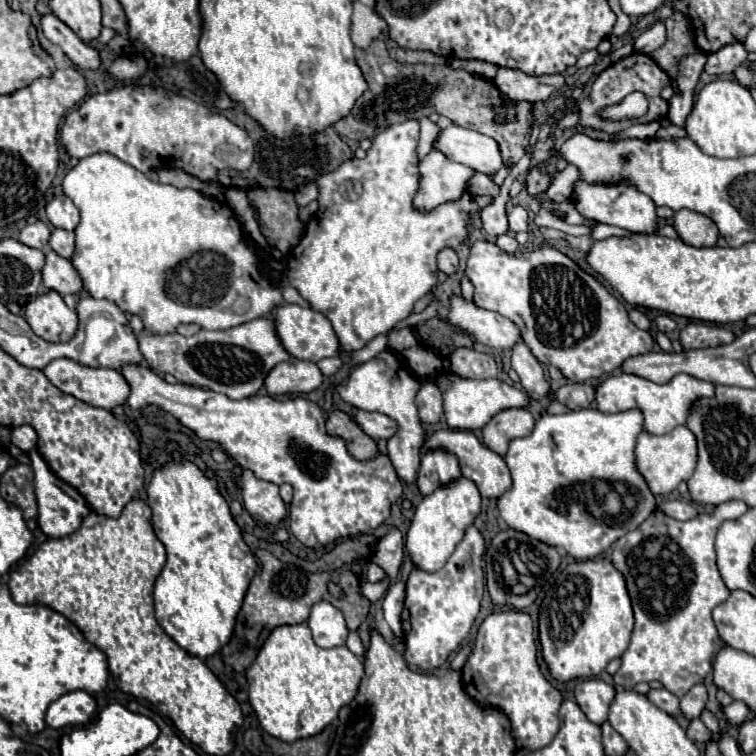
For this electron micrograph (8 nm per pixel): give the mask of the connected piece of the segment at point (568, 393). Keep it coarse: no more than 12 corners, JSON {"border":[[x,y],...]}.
{"border":[[568,382],[558,388],[556,400],[570,410],[590,408],[594,386]]}

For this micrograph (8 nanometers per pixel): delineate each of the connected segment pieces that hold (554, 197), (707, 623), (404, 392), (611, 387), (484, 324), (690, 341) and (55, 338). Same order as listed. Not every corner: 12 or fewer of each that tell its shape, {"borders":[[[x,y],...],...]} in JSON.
{"borders":[[[574,166],[558,172],[546,192],[552,202],[566,202],[578,178]],[[742,500],[624,534],[634,632],[614,682],[684,696],[712,670],[730,594],[714,536]],[[390,350],[336,388],[350,406],[396,420],[388,438],[398,476],[416,480],[424,444],[420,380]],[[614,372],[598,384],[596,408],[638,408],[660,436],[688,418],[714,384],[678,374],[660,386]],[[458,296],[446,320],[494,350],[522,340],[498,312]],[[690,322],[680,332],[684,350],[734,340],[728,328]],[[54,290],[32,298],[24,318],[46,342],[68,342],[76,312]]]}

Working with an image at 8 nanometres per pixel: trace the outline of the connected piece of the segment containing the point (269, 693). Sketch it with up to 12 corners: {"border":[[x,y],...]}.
{"border":[[274,628],[246,670],[268,734],[322,732],[354,700],[364,664]]}

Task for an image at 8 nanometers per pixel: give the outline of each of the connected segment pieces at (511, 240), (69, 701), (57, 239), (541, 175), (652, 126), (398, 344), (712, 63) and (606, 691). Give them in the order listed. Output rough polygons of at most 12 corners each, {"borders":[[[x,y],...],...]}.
{"borders":[[[512,234],[496,238],[504,252],[516,252],[520,246]],[[84,690],[62,694],[48,706],[50,728],[86,724],[96,702]],[[56,228],[50,248],[62,258],[74,254],[74,234]],[[530,170],[528,192],[544,194],[550,184],[546,172]],[[658,121],[634,124],[612,140],[650,139],[661,125]],[[412,328],[392,330],[388,348],[402,352],[416,346],[418,338]],[[736,42],[708,56],[704,70],[712,76],[732,74],[748,58]],[[600,678],[578,680],[576,704],[594,724],[608,718],[614,686]]]}

